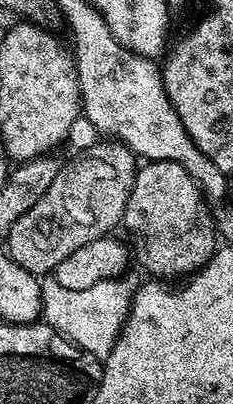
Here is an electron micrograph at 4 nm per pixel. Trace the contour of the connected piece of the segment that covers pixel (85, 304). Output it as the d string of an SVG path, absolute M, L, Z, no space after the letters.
M124 273L118 279L97 281L97 285L89 285L89 289L65 289L65 285L61 285L53 277L44 278L41 286L42 322L49 324L57 333L61 333L93 357L106 360L127 320L131 299L137 290L137 282L135 283L131 273Z

